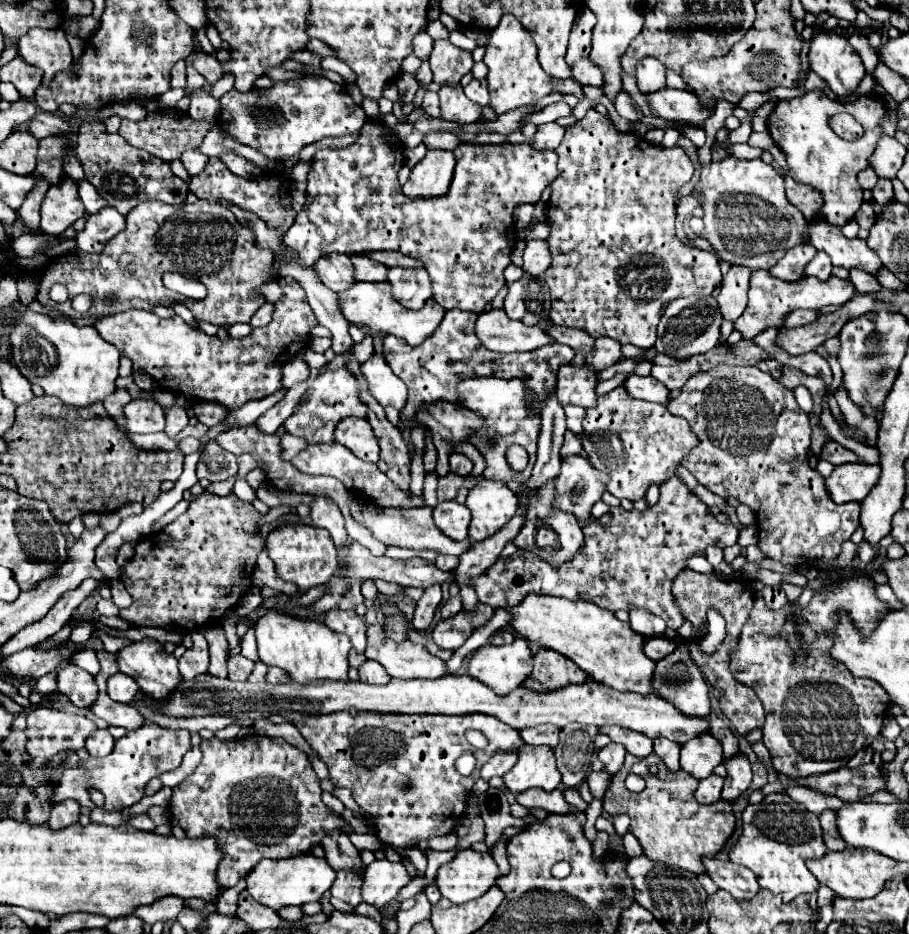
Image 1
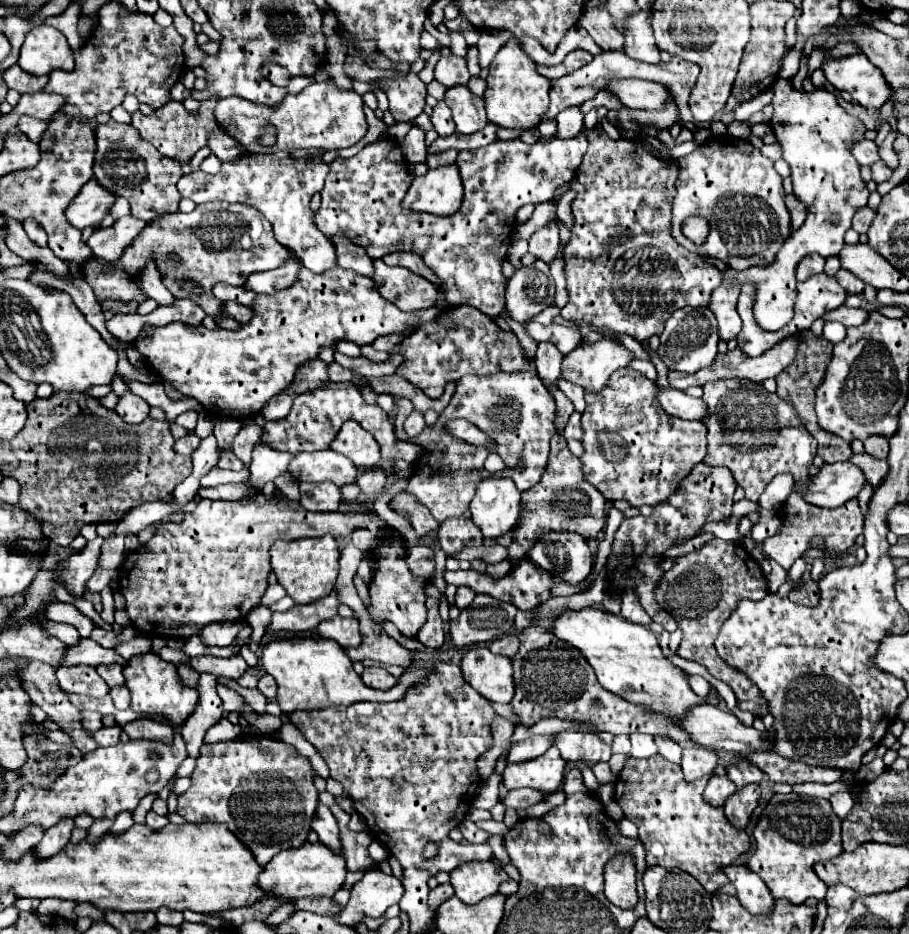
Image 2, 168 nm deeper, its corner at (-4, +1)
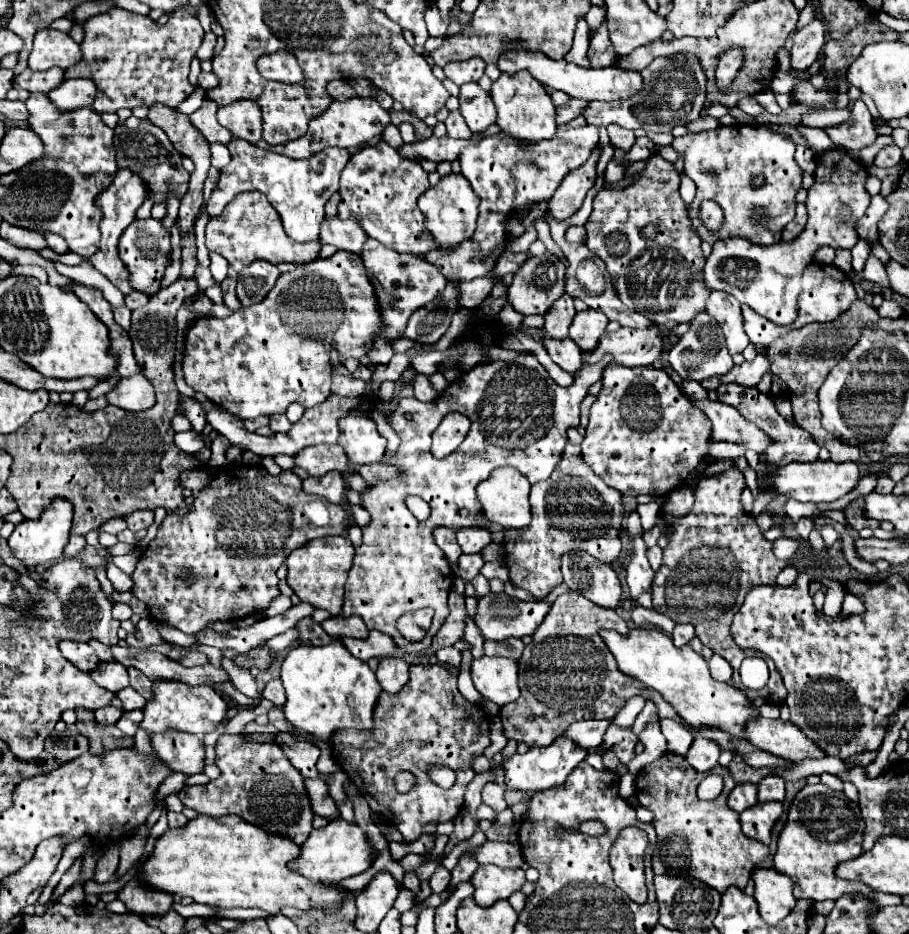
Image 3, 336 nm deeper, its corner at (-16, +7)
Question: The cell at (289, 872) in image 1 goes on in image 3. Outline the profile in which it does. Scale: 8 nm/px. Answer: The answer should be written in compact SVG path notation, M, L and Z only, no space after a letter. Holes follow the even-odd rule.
M334 820L326 828L310 832L308 840L300 846L300 856L296 860L290 860L288 868L312 882L336 884L344 878L350 878L368 870L372 864L370 854L372 854L370 844L366 842L366 834L360 826L348 824L346 820Z

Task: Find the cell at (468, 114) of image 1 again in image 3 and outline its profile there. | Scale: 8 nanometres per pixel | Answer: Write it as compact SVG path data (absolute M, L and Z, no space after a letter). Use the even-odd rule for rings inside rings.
M468 82L468 84L460 86L460 112L472 132L482 132L490 124L496 122L496 106L492 104L492 96L486 90L482 90L480 84L476 84L476 82Z

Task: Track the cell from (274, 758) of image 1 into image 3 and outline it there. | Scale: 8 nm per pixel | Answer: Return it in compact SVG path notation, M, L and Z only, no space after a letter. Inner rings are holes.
M222 734L216 744L220 776L202 786L186 786L178 796L184 806L206 816L236 814L246 822L302 844L312 832L312 804L302 774L286 758L278 742L256 742L246 734Z

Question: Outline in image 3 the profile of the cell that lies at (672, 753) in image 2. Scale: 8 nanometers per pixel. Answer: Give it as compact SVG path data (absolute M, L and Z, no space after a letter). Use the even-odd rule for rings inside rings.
M660 720L660 726L662 726L662 732L664 732L666 740L668 740L668 750L674 752L674 754L684 756L688 752L688 748L690 748L692 740L694 740L690 736L690 732L682 724L678 724L674 720Z

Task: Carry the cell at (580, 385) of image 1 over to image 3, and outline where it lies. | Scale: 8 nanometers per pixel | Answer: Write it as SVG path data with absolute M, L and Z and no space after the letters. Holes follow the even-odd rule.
M620 328L618 332L606 332L598 346L588 352L588 362L598 362L602 356L612 356L614 362L624 366L650 366L662 354L662 340L658 330L632 330Z

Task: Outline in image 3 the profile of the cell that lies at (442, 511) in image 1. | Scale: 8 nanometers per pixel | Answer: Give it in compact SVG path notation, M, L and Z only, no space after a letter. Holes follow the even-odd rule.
M460 528L456 530L456 538L464 554L476 554L492 542L490 532L486 528Z

